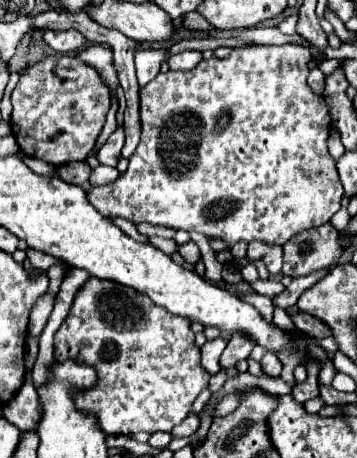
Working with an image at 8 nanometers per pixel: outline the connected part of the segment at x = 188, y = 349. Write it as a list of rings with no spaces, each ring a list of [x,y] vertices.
[[[89,277],[85,285],[75,293],[69,315],[55,333],[55,361],[77,359],[81,365],[89,365],[95,369],[97,385],[87,391],[77,391],[73,395],[73,401],[77,409],[85,415],[91,415],[97,421],[99,429],[107,435],[171,431],[191,413],[193,401],[207,387],[211,377],[199,361],[199,347],[195,345],[195,335],[189,329],[191,323],[185,321],[185,317],[177,317],[161,309],[143,293],[139,293],[139,303],[135,301],[135,297],[135,289],[117,285],[115,281]]]

